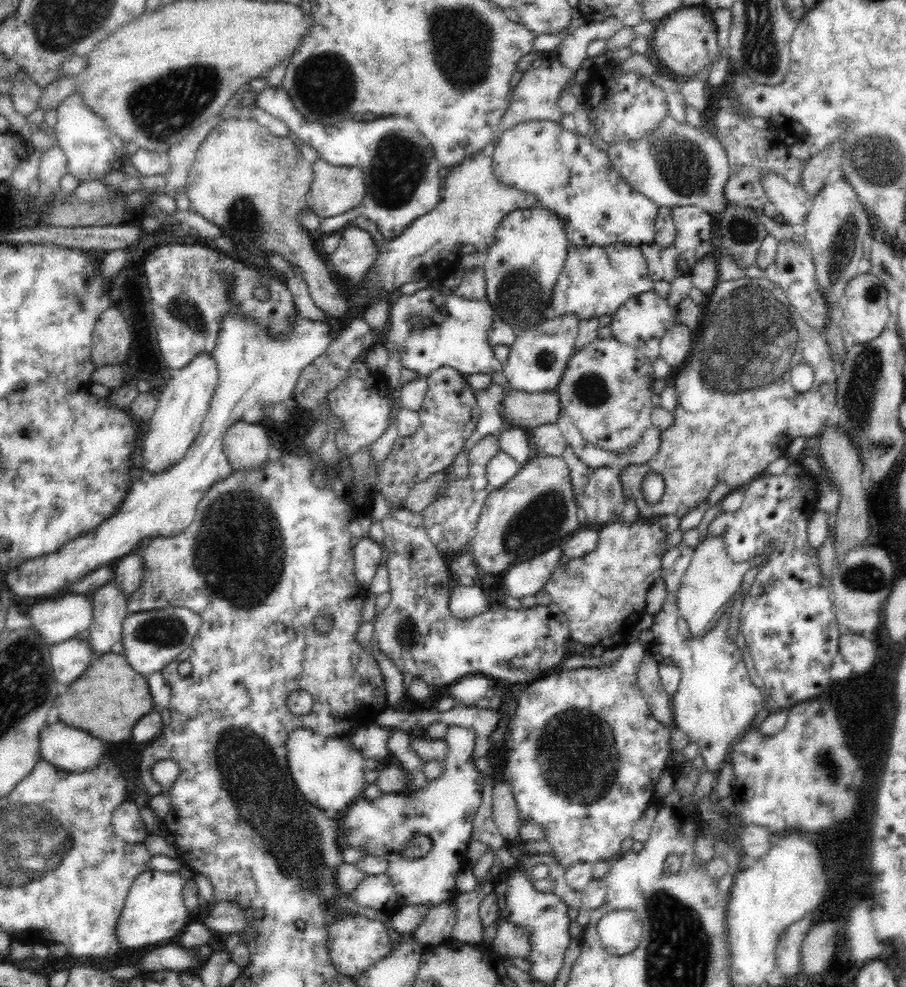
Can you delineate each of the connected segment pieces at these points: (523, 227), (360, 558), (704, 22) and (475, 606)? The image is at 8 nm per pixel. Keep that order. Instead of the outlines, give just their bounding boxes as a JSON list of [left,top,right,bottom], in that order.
[[483,206,569,333],[353,536,385,590],[649,5,721,79],[448,583,490,620]]

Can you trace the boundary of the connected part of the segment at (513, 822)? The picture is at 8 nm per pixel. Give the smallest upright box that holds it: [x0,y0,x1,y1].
[492,780,521,842]

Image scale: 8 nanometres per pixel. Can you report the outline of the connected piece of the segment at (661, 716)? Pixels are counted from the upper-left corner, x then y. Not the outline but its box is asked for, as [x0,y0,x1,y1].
[636,651,674,726]

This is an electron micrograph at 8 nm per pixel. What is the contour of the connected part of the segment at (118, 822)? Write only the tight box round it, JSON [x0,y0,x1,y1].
[111,801,149,843]

